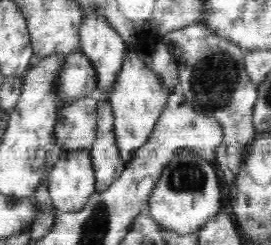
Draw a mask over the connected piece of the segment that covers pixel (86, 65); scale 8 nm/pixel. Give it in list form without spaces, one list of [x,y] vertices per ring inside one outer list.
[[[82,50],[67,54],[56,86],[60,88],[57,94],[60,95],[61,107],[76,99],[86,98],[86,95],[95,95],[98,87],[96,69]]]

